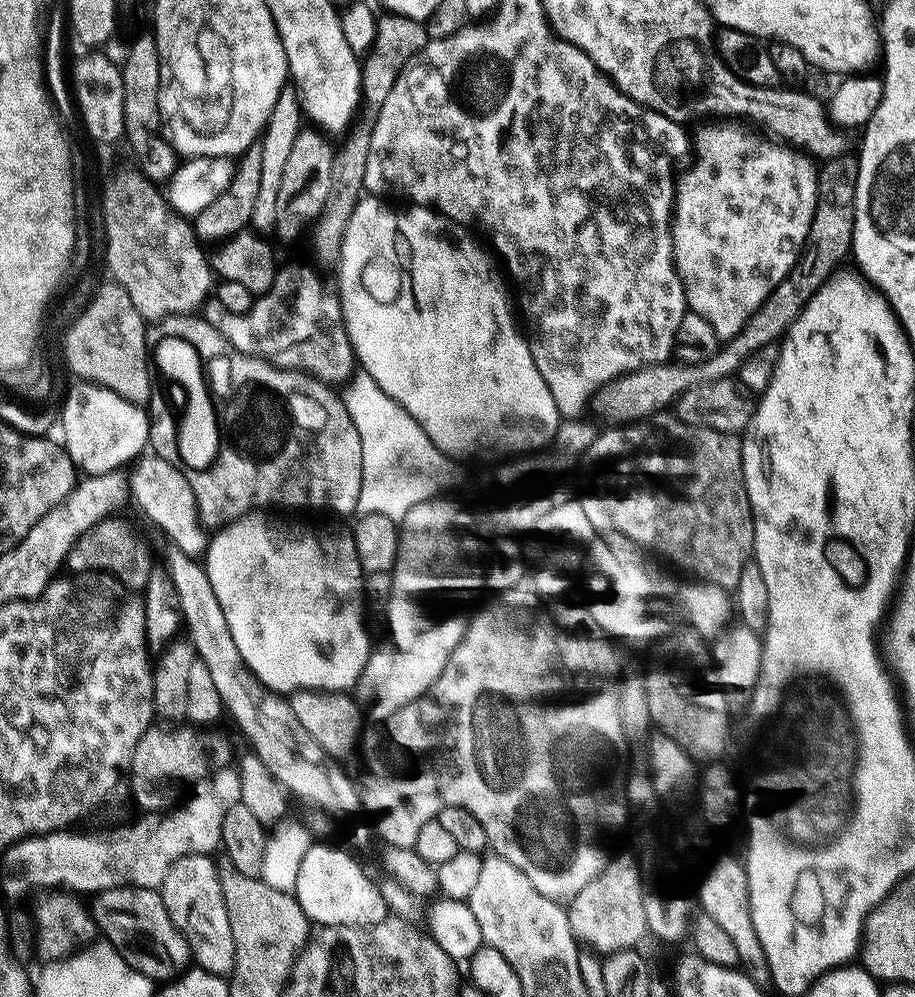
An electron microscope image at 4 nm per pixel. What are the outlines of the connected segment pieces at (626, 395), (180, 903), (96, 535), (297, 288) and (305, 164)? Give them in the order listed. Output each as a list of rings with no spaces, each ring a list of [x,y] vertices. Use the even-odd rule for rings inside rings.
[[[841,154],[839,156],[829,156],[819,165],[816,177],[816,213],[810,222],[810,234],[804,248],[800,251],[800,256],[796,259],[796,265],[788,271],[788,276],[782,282],[778,282],[775,290],[758,306],[758,310],[748,320],[746,326],[734,339],[727,341],[714,354],[714,358],[706,358],[706,362],[701,364],[682,364],[679,362],[665,362],[662,364],[650,364],[647,368],[640,368],[637,372],[628,372],[625,376],[620,376],[617,380],[612,380],[604,389],[593,397],[592,408],[607,423],[612,426],[632,426],[637,422],[644,422],[647,416],[652,416],[655,412],[660,412],[663,408],[671,409],[679,400],[680,395],[702,382],[714,382],[715,380],[727,380],[735,377],[740,371],[742,362],[750,358],[762,346],[776,344],[787,333],[788,327],[796,321],[798,314],[802,314],[804,307],[814,298],[816,291],[833,276],[841,267],[844,259],[849,259],[852,250],[852,235],[854,234],[854,218],[856,217],[856,187],[858,186],[858,166],[859,159],[855,155]]]
[[[211,855],[183,856],[166,874],[158,891],[170,922],[186,938],[193,961],[210,974],[228,978],[236,969],[234,934],[230,934],[230,918],[226,918],[226,902],[222,902],[218,864],[212,859]]]
[[[120,518],[100,520],[86,534],[76,539],[76,544],[68,552],[67,567],[73,573],[77,572],[109,572],[116,576],[128,588],[143,590],[148,587],[148,579],[154,567],[152,552],[148,544],[136,533],[132,524],[127,524]]]
[[[300,265],[280,266],[270,290],[253,299],[248,314],[230,314],[222,302],[208,298],[202,305],[202,318],[247,356],[269,360],[277,368],[306,372],[329,386],[340,386],[354,370],[354,351],[344,328],[342,300],[332,294],[326,294],[321,282]]]
[[[306,126],[294,140],[293,149],[285,163],[285,173],[282,174],[281,189],[278,190],[278,218],[274,232],[282,240],[294,240],[303,229],[305,231],[307,226],[315,221],[329,197],[335,147],[326,139],[327,135],[319,129]]]

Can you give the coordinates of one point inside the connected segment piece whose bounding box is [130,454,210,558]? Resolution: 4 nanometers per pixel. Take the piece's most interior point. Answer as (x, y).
(163, 492)

